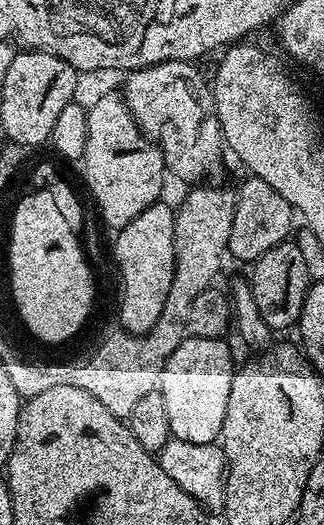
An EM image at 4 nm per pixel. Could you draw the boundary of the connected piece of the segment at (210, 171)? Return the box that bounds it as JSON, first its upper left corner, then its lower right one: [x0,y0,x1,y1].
[123,60,223,182]

